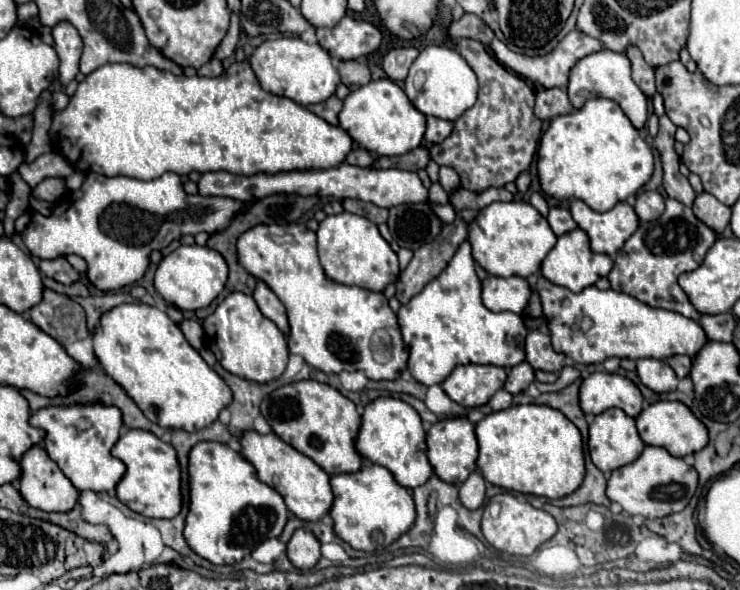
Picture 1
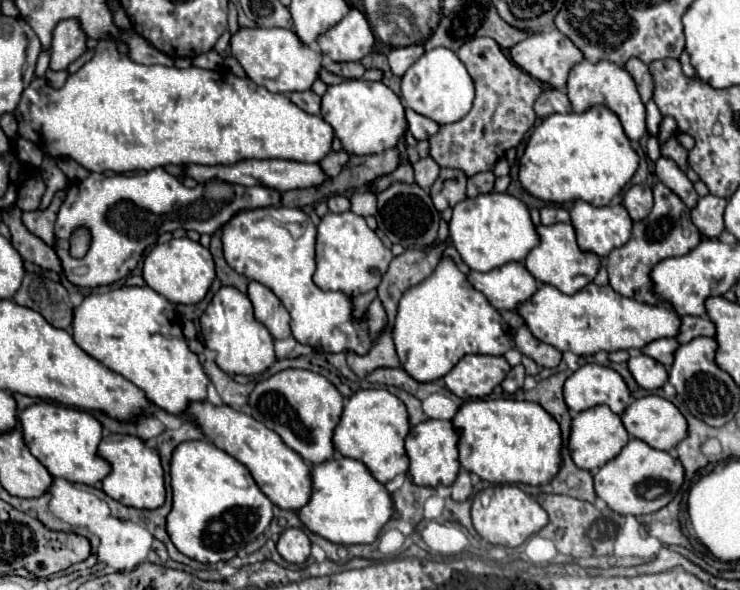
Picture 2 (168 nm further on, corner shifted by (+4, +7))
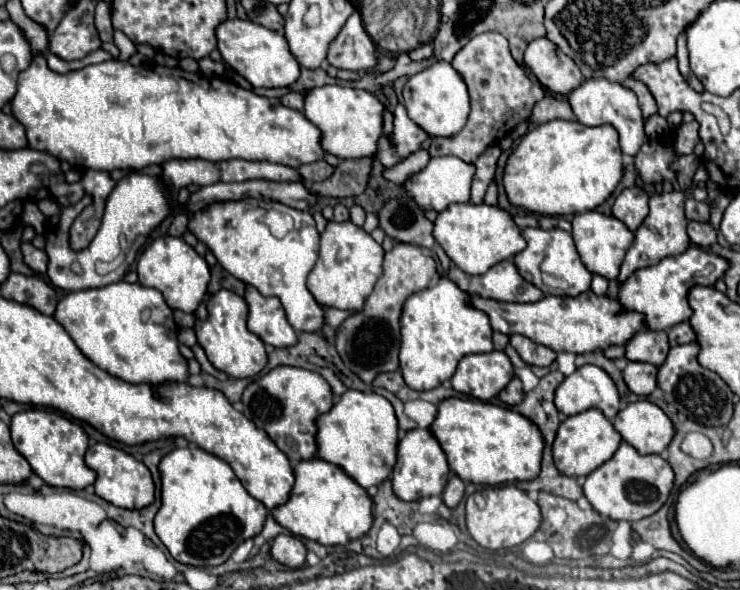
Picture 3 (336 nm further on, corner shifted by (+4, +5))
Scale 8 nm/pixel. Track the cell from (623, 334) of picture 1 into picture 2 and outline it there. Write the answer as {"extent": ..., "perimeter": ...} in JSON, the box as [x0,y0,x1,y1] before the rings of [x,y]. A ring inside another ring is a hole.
{"extent":[516,282,680,356],"perimeter":[[[590,282],[580,292],[568,296],[550,284],[540,284],[536,294],[516,308],[532,336],[560,352],[574,352],[578,356],[596,354],[600,350],[630,350],[644,348],[658,338],[674,338],[680,330],[680,318],[666,306],[650,306],[632,298],[620,296],[612,286],[596,286]]]}

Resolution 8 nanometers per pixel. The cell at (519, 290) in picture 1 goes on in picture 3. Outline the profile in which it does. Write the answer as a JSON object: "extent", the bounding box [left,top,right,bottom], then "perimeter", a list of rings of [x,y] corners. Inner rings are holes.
{"extent":[448,260,544,302],"perimeter":[[[504,260],[480,276],[466,274],[454,266],[450,268],[448,276],[462,290],[498,302],[536,302],[544,296],[534,284],[520,276],[512,260]]]}

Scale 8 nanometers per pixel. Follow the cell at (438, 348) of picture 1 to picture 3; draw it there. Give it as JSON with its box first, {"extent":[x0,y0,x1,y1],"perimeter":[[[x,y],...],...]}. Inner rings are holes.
{"extent":[400,276,492,390],"perimeter":[[[442,276],[428,290],[412,294],[400,316],[400,372],[414,390],[432,390],[450,380],[460,358],[492,352],[492,326],[486,312],[470,304],[470,294],[460,290],[448,276]]]}

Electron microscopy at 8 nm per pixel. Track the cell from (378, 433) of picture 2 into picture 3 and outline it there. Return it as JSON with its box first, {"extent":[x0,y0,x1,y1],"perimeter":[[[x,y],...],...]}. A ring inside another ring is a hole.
{"extent":[318,390,398,488],"perimeter":[[[346,390],[330,412],[318,420],[318,456],[338,464],[360,486],[370,488],[382,484],[396,466],[398,420],[392,404],[374,392]]]}

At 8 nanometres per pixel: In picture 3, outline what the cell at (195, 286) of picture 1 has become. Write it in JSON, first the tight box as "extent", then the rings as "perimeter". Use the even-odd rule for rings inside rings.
{"extent":[138,238,210,312],"perimeter":[[[156,238],[140,256],[138,260],[138,278],[142,286],[156,288],[162,292],[166,304],[172,310],[182,310],[182,312],[194,312],[198,304],[202,302],[208,282],[210,282],[210,268],[206,260],[182,238]]]}

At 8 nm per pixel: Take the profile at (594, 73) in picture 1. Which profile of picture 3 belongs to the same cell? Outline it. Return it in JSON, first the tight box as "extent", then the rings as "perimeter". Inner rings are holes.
{"extent":[568,78,646,156],"perimeter":[[[586,78],[578,88],[570,92],[568,102],[580,124],[584,126],[612,124],[620,134],[620,148],[624,154],[634,156],[640,150],[640,146],[646,142],[644,118],[642,118],[636,94],[630,88],[622,86],[620,82],[610,82],[606,78]]]}

